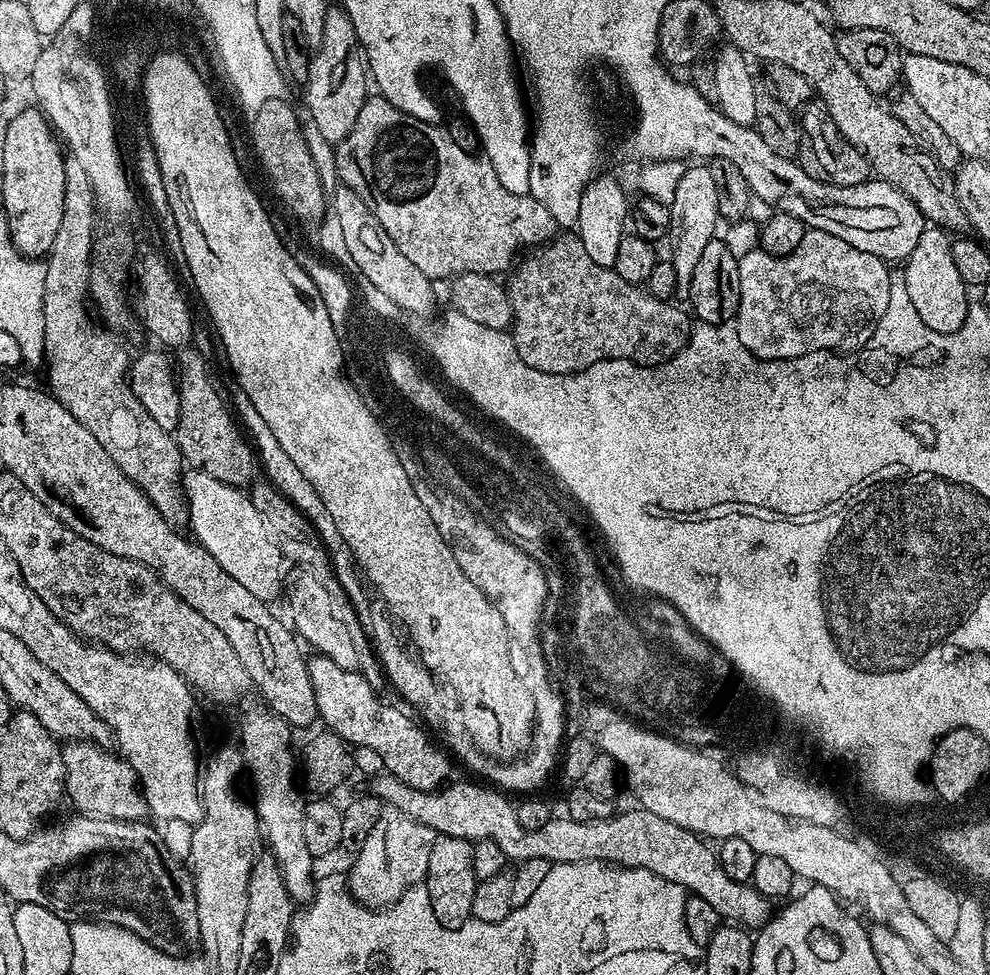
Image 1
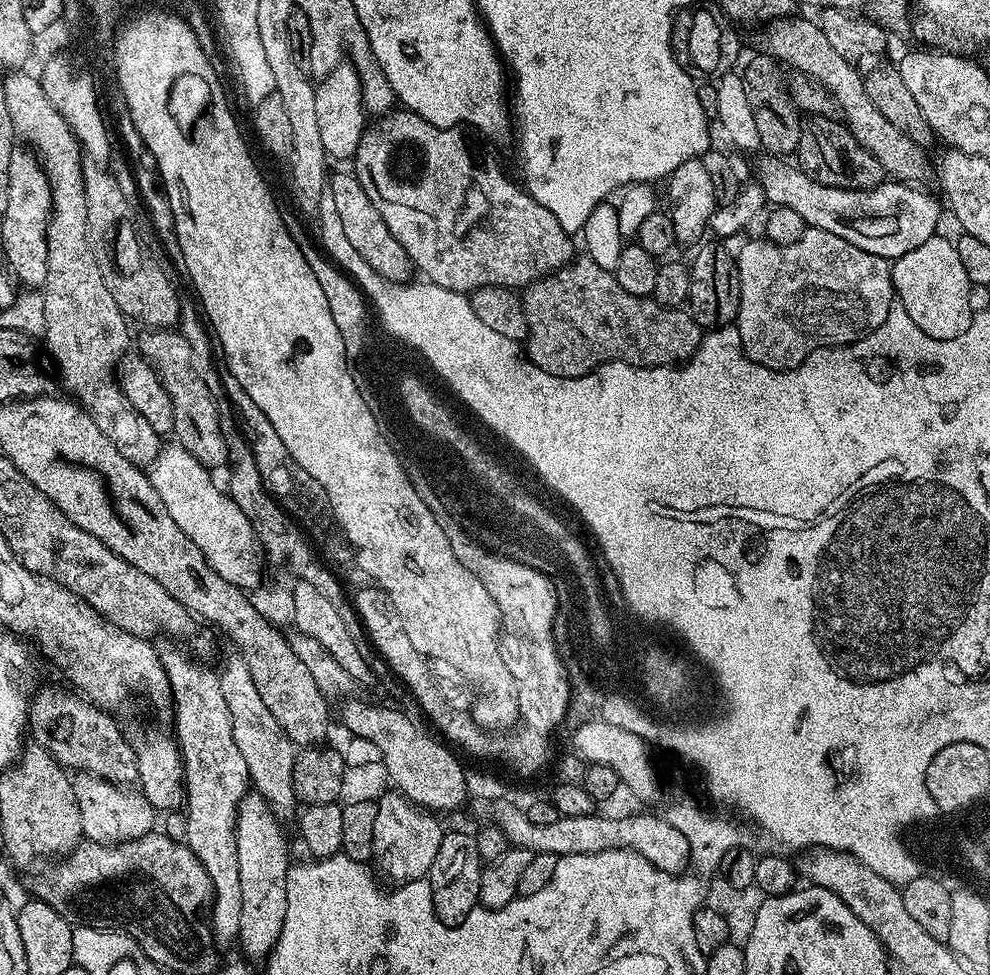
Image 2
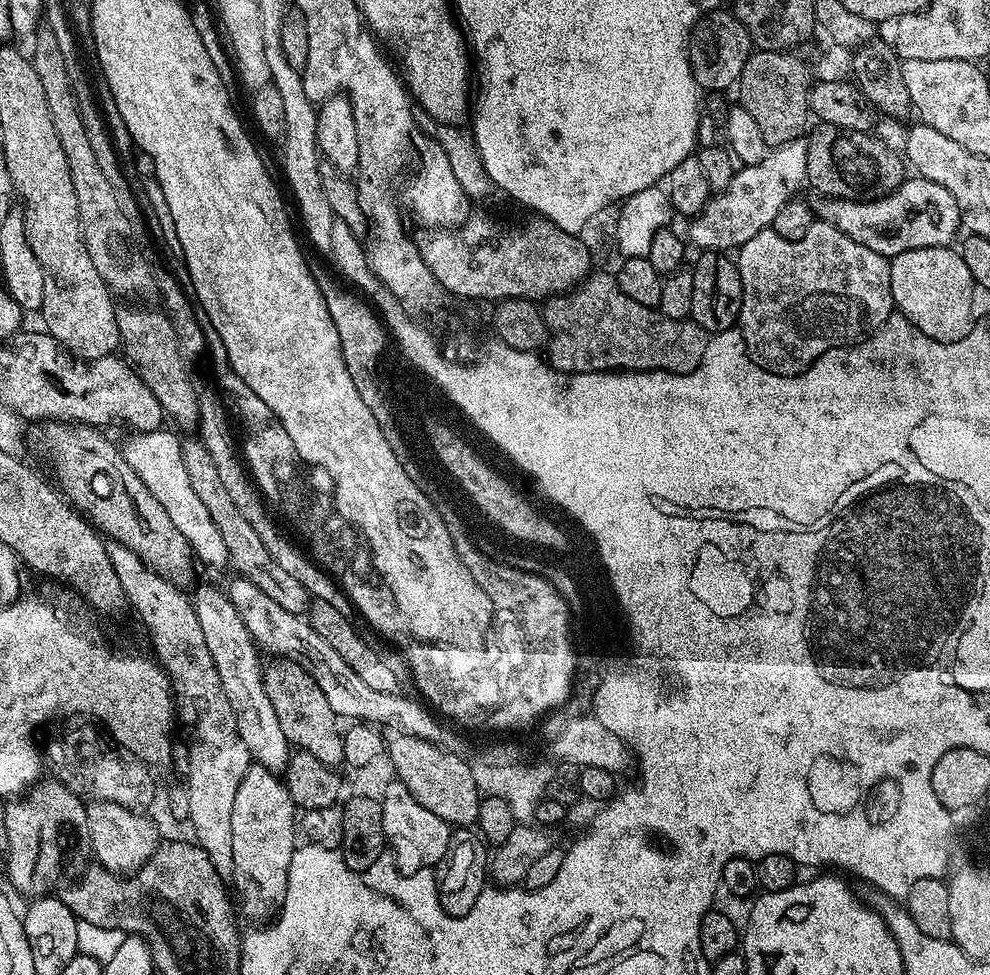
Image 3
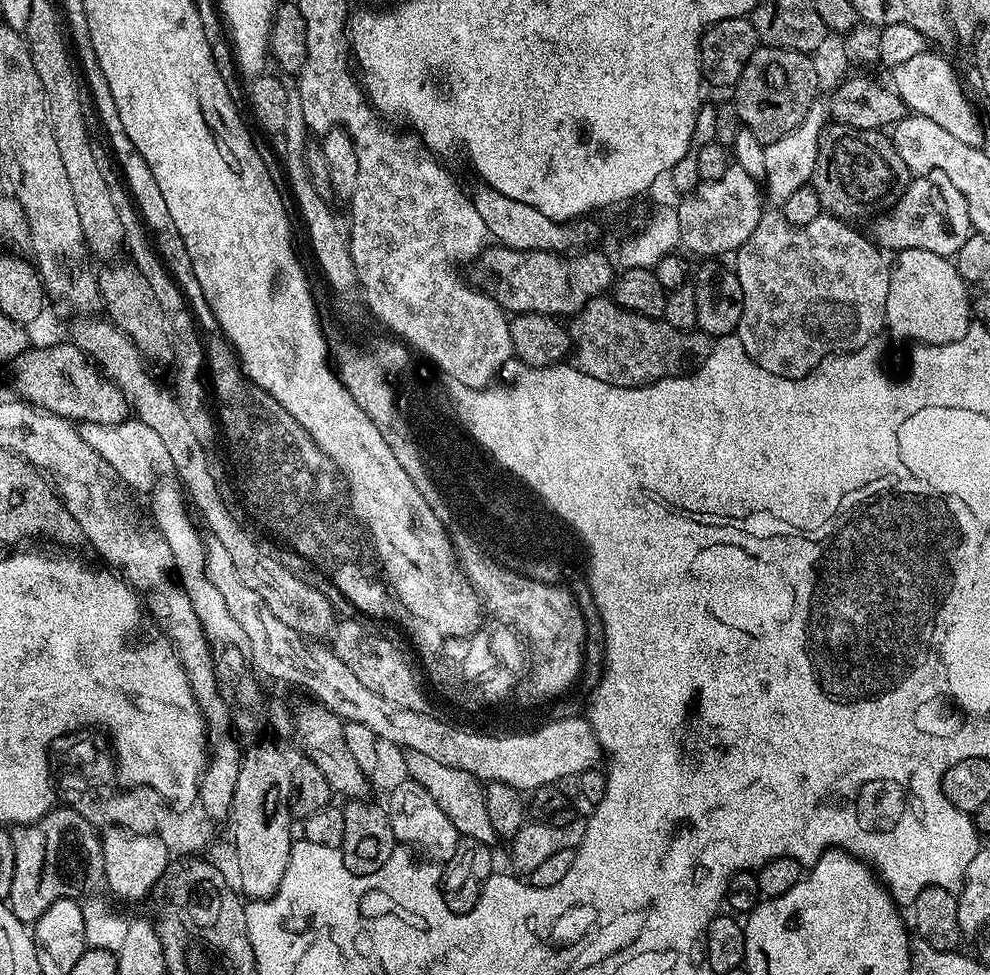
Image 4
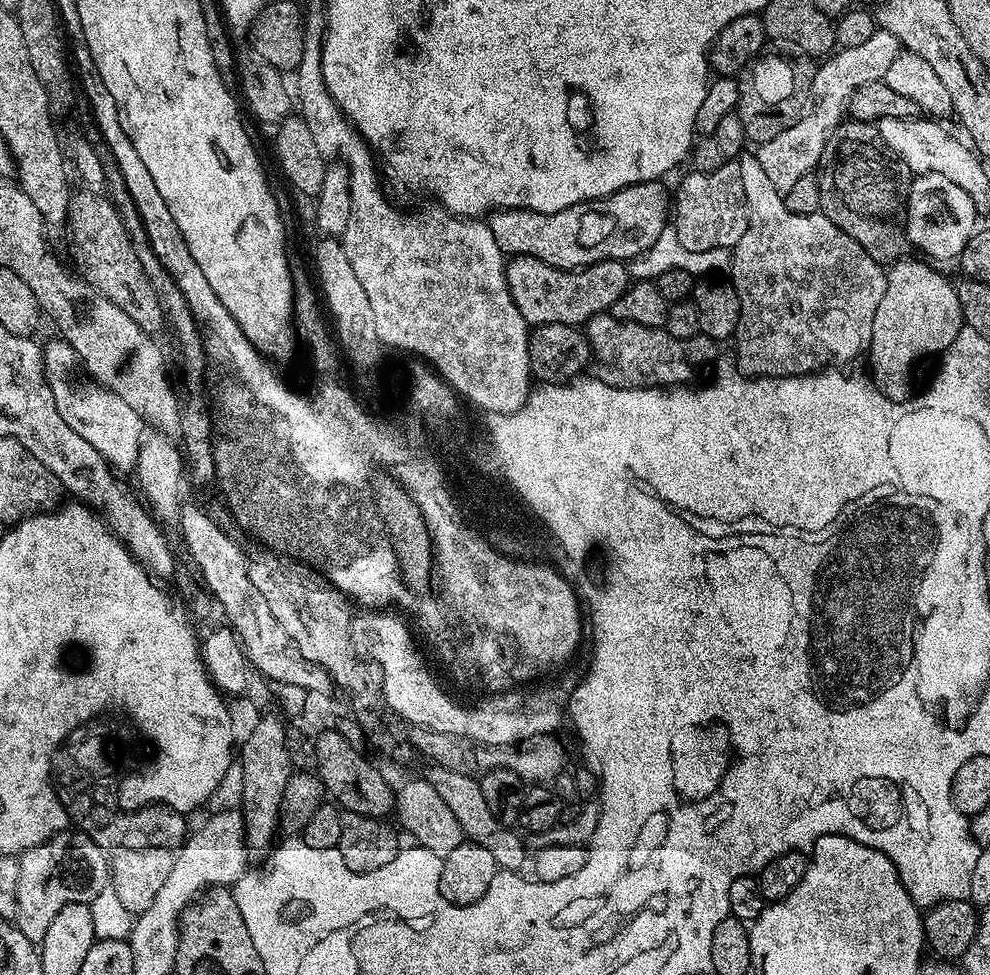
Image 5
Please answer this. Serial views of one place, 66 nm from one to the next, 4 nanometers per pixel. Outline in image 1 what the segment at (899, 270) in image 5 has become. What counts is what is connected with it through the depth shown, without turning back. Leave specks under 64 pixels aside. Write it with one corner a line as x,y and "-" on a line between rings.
925,227
922,238
918,238
918,246
914,246
903,265
902,279
910,294
910,302
918,318
922,318
922,322
935,332
957,332
966,318
970,303
969,285
962,282
962,274
958,274
954,266
952,242
953,237
945,229

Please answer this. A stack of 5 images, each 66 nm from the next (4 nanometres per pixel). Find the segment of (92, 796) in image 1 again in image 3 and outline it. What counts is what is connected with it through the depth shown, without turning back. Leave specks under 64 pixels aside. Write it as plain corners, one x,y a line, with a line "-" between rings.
96,800
88,804
90,842
95,863
108,872
135,874
149,860
162,843
160,832
152,820
147,820
135,807

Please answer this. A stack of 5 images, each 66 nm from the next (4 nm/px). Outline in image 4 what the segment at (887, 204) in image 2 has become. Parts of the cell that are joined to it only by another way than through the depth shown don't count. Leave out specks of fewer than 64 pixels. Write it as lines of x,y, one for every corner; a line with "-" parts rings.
944,172
917,175
895,204
879,213
871,224
871,239
881,249
892,248
893,253
898,253
907,248
917,248
949,258
955,257
956,252
962,250
962,242
966,242
966,238
974,232
962,190
958,190
958,186
954,186
954,182
950,182

